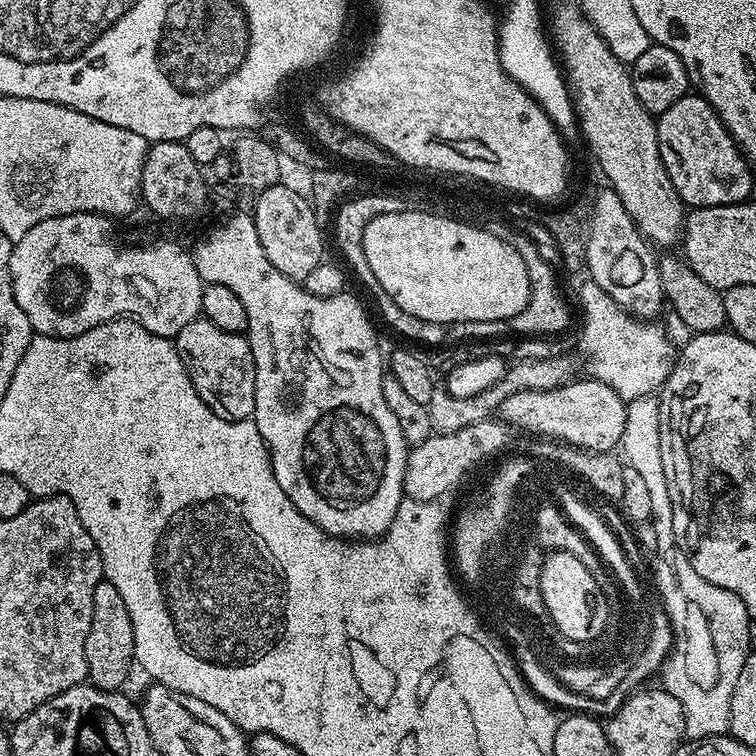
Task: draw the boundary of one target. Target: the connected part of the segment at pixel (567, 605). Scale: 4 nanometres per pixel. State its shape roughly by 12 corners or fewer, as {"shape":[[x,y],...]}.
{"shape":[[572,553],[541,564],[541,600],[576,640],[600,632],[610,602]]}

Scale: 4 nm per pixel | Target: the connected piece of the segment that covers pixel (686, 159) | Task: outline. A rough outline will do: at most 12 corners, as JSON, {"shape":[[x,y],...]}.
{"shape":[[703,96],[659,113],[689,209],[742,204],[753,165]]}

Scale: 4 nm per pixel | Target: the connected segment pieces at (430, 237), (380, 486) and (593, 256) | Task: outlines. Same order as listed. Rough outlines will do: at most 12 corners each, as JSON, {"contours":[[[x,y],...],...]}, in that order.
{"contours":[[[382,214],[362,246],[382,290],[447,326],[514,318],[522,254],[474,224]],[[247,211],[191,249],[246,310],[258,434],[328,536],[379,538],[410,445],[347,291]],[[593,226],[589,279],[630,315],[666,304],[653,247],[630,226]]]}

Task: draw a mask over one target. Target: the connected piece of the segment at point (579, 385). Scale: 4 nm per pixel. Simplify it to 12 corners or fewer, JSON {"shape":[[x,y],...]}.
{"shape":[[576,378],[526,390],[498,416],[521,433],[611,453],[627,403]]}

